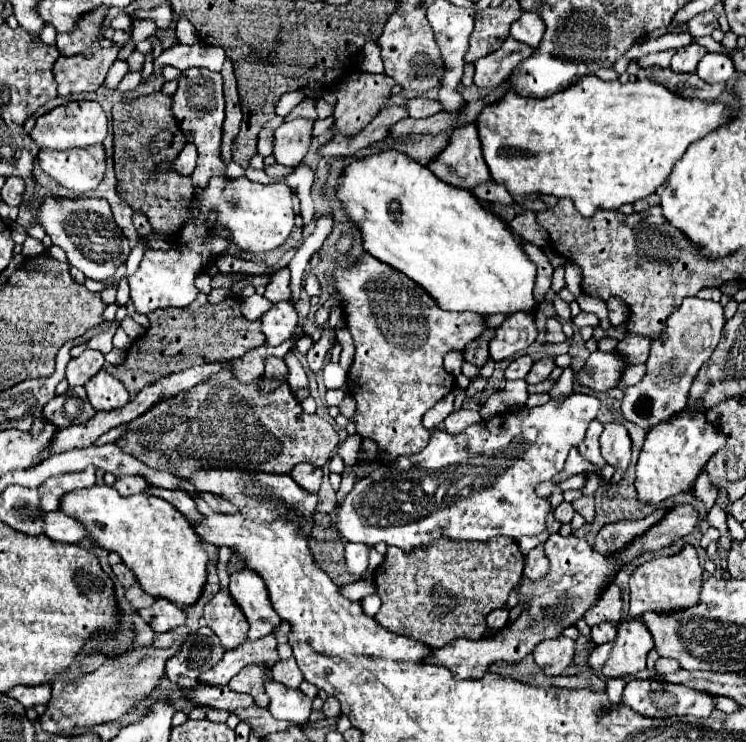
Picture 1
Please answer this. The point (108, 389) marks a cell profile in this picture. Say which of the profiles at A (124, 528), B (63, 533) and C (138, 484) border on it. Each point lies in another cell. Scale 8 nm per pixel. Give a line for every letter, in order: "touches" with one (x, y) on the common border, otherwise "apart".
A: apart
B: apart
C: apart

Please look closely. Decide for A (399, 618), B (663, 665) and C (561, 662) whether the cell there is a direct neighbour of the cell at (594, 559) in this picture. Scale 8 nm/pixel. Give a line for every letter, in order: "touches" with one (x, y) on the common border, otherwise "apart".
A: touches (459, 638)
B: apart
C: touches (544, 640)

